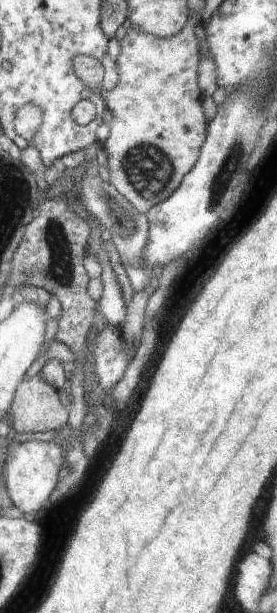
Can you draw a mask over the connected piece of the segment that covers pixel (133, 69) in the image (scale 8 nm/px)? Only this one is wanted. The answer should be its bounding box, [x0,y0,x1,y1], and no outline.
[73,16,208,213]

